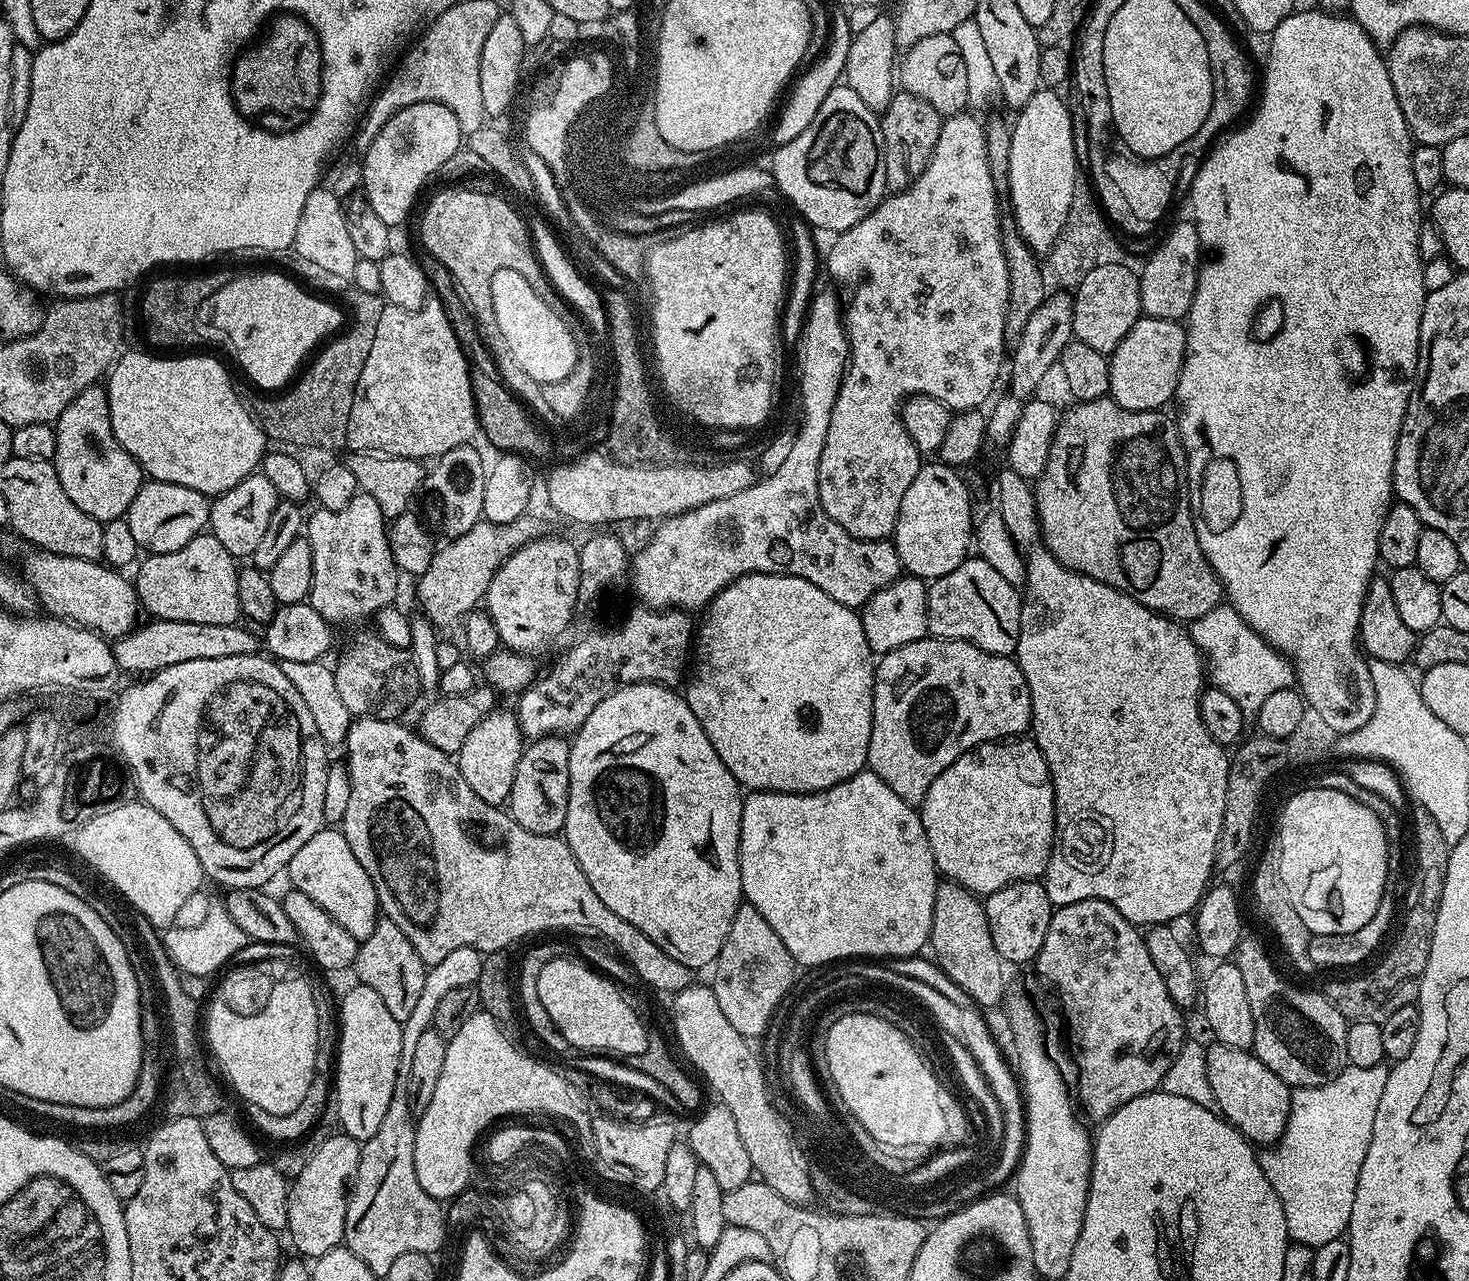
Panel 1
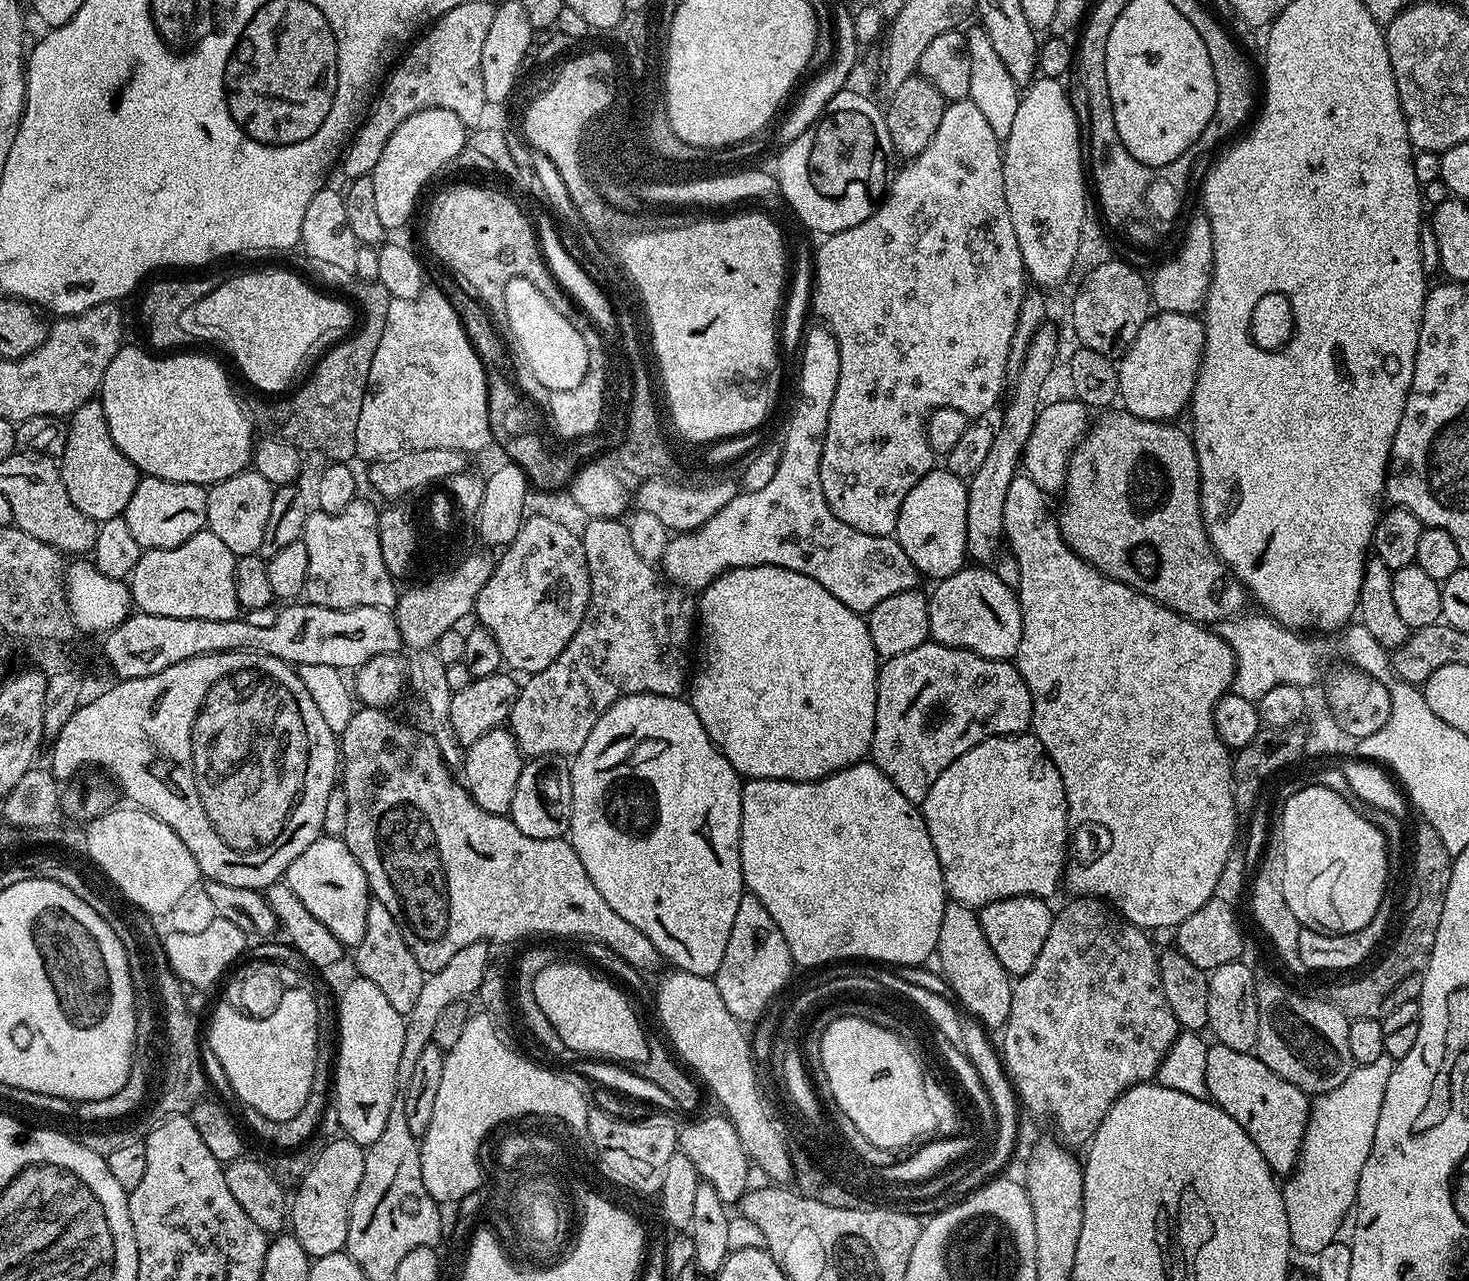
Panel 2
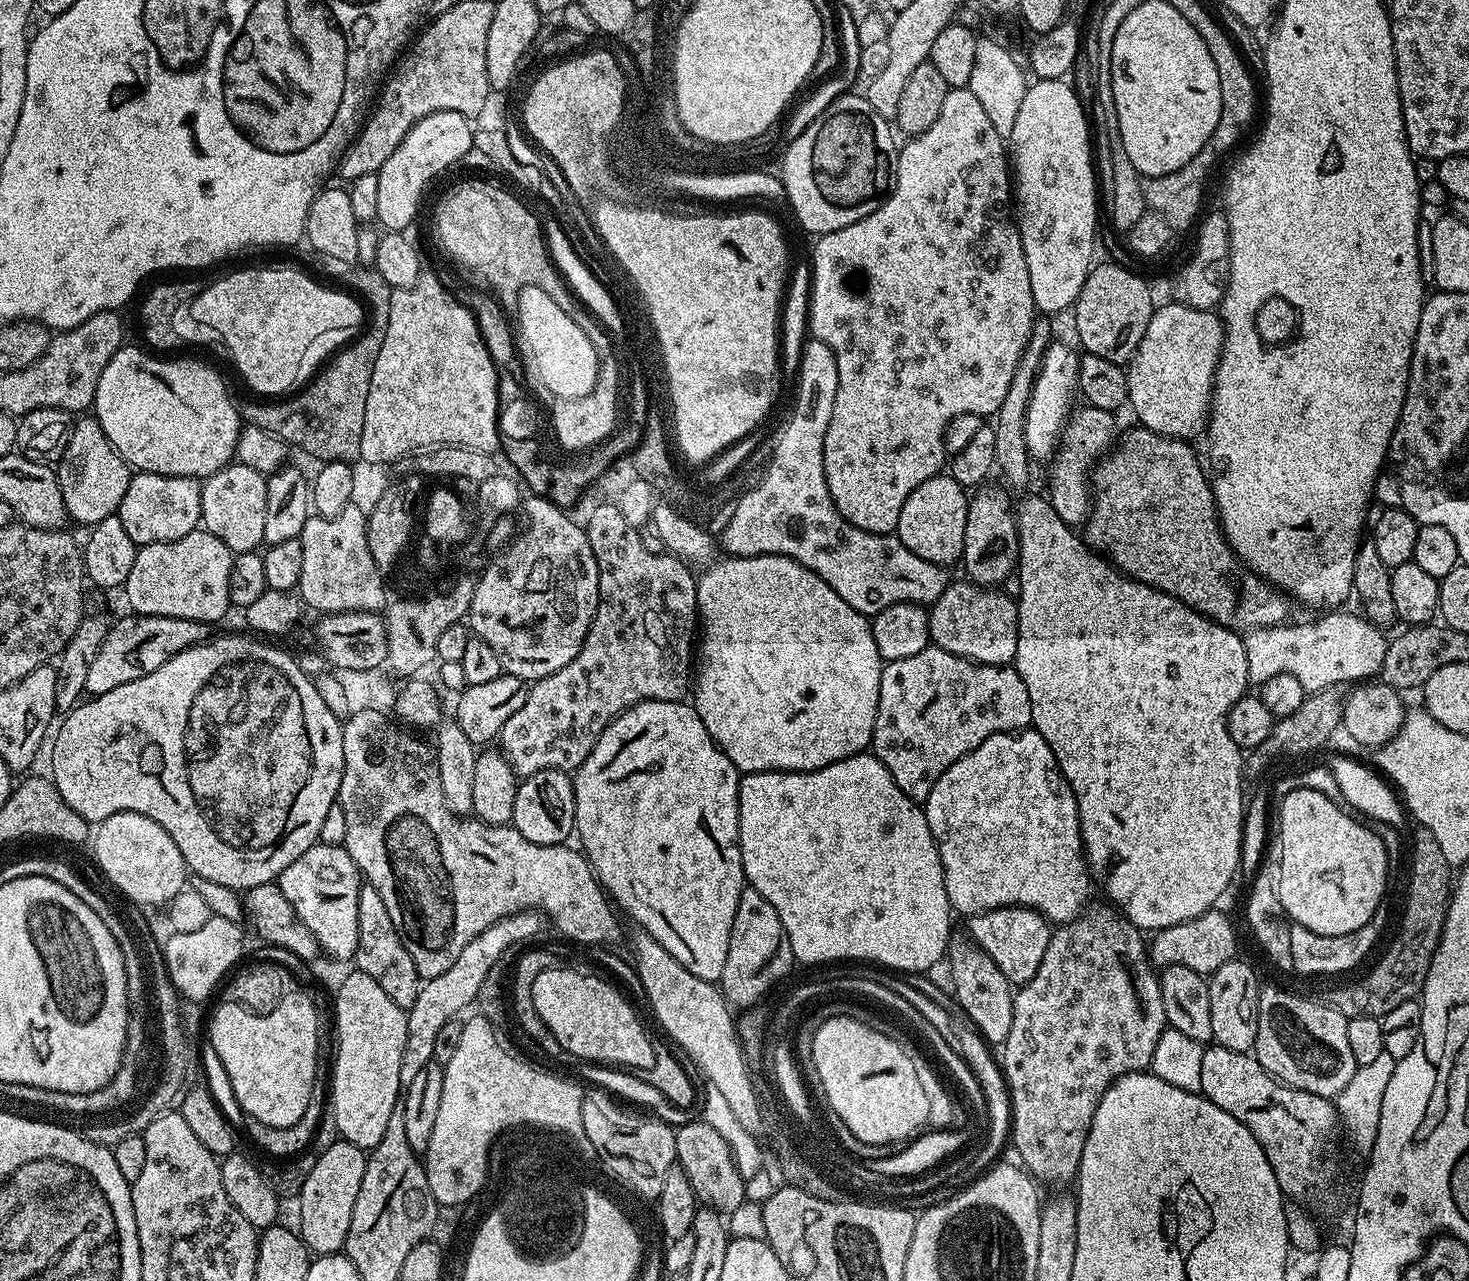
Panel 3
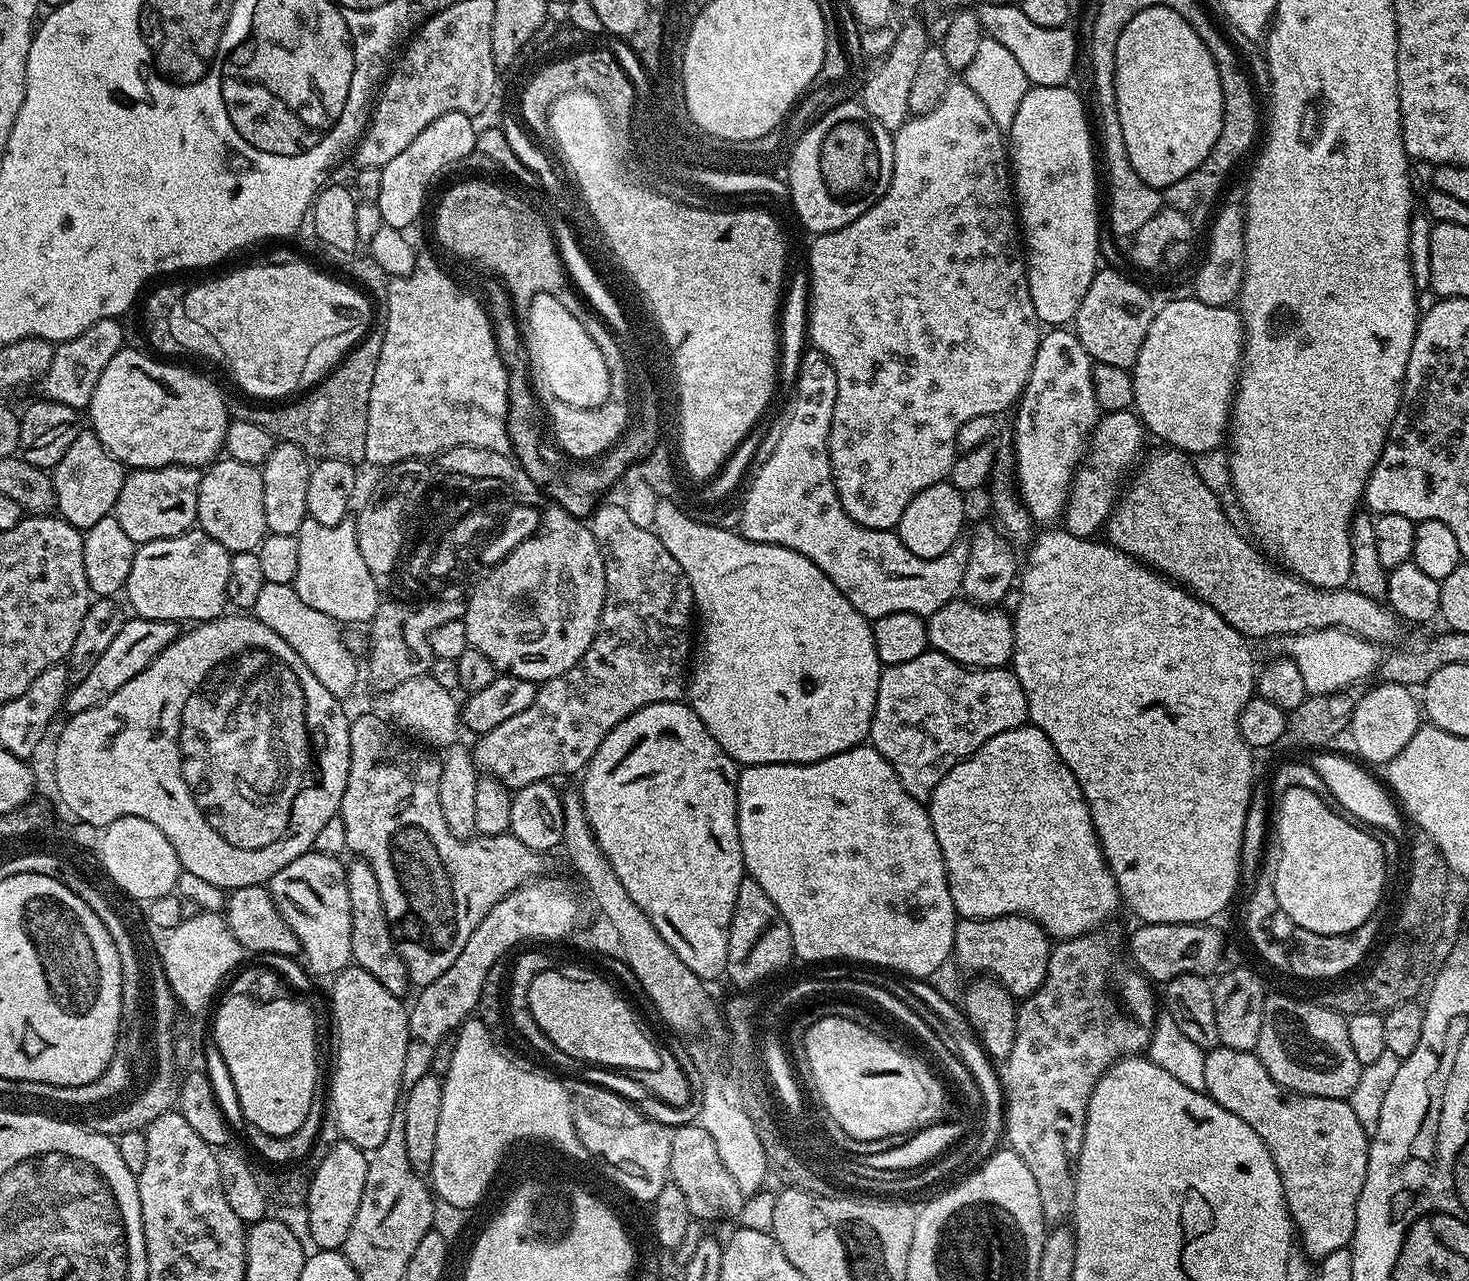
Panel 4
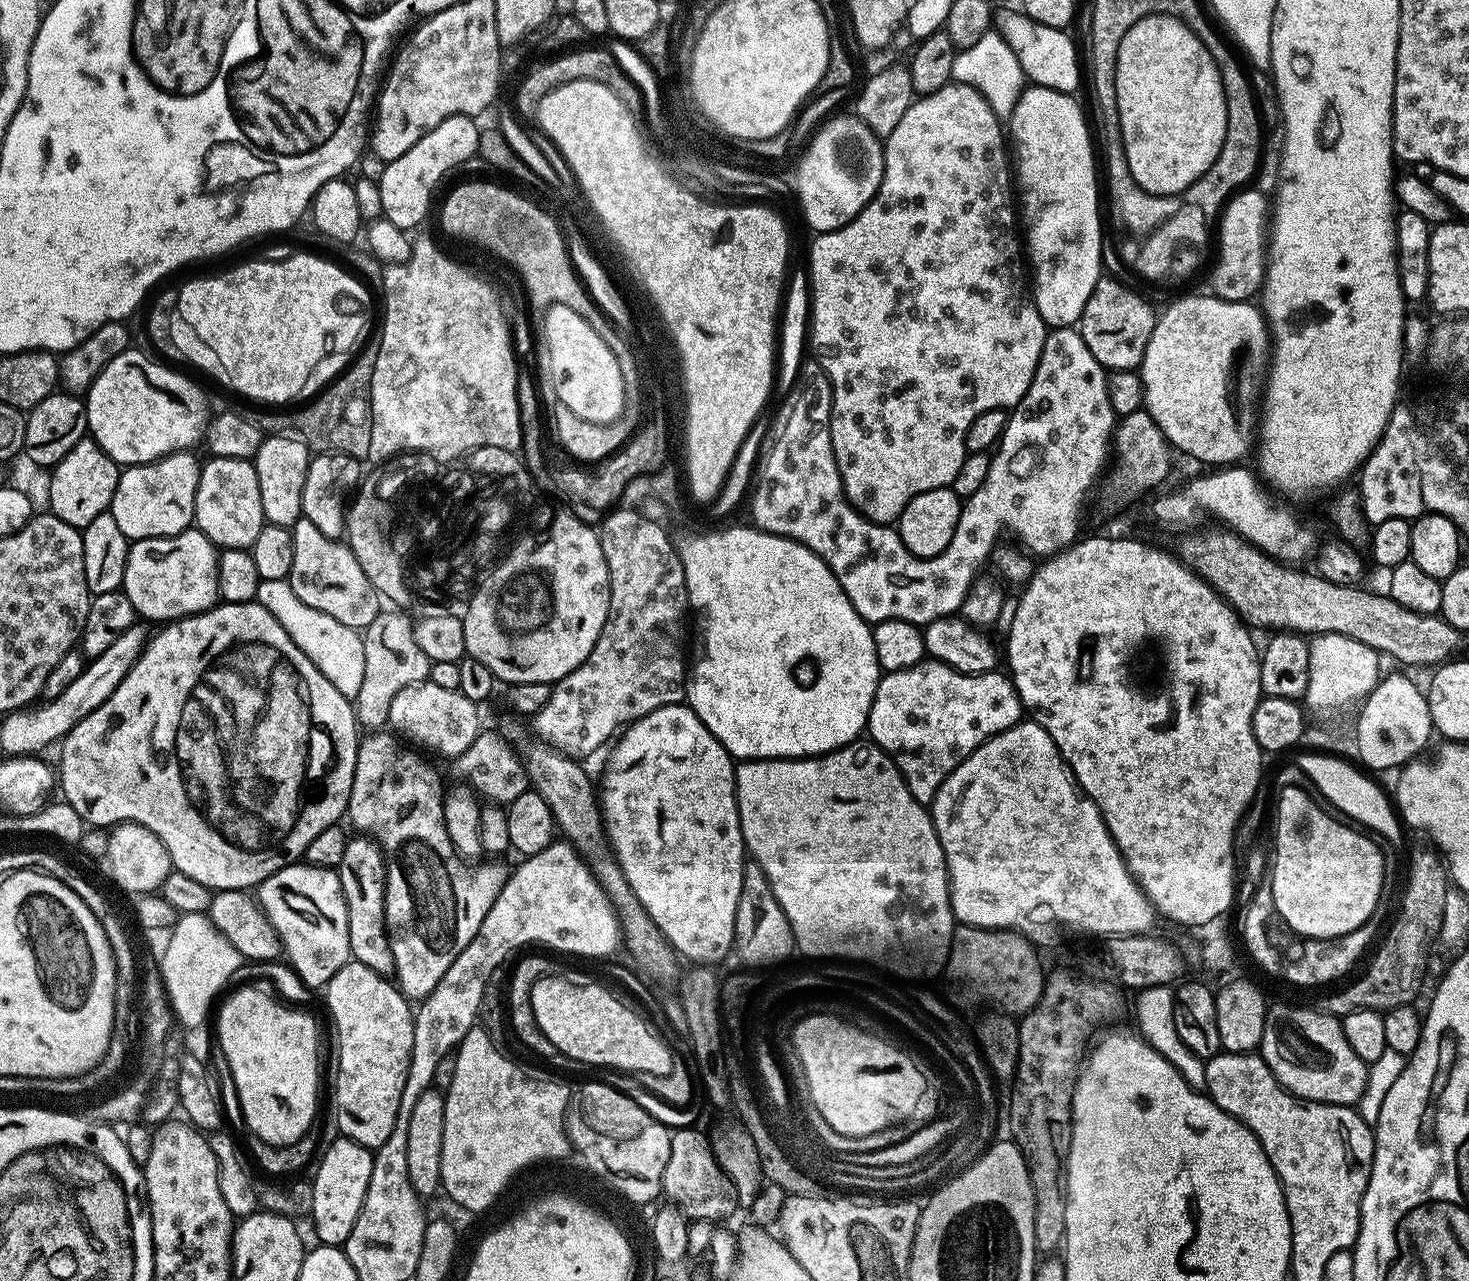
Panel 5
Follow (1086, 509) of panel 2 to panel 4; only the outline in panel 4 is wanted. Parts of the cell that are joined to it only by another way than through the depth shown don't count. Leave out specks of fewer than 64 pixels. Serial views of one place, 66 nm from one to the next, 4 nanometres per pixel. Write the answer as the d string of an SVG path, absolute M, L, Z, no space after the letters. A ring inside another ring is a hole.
M1160 446L1157 452L1150 452L1139 461L1134 475L1127 481L1115 508L1108 516L1107 543L1168 577L1204 604L1209 604L1227 624L1234 626L1234 630L1253 641L1260 640L1263 636L1279 638L1323 628L1342 628L1377 646L1392 644L1399 638L1402 621L1387 603L1366 598L1366 594L1351 586L1316 588L1273 563L1243 531L1240 533L1232 525L1219 498L1196 473L1196 468L1192 465L1193 457L1189 453L1171 446Z

